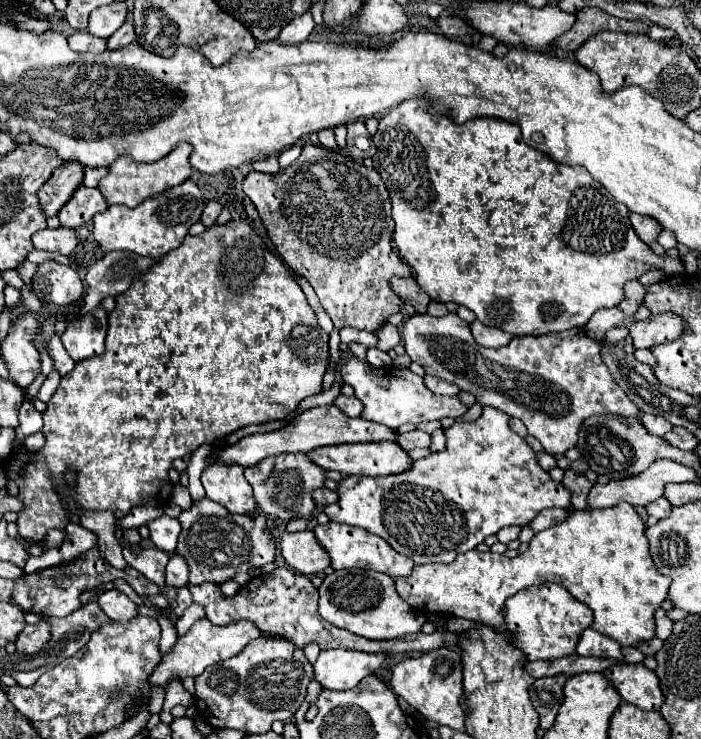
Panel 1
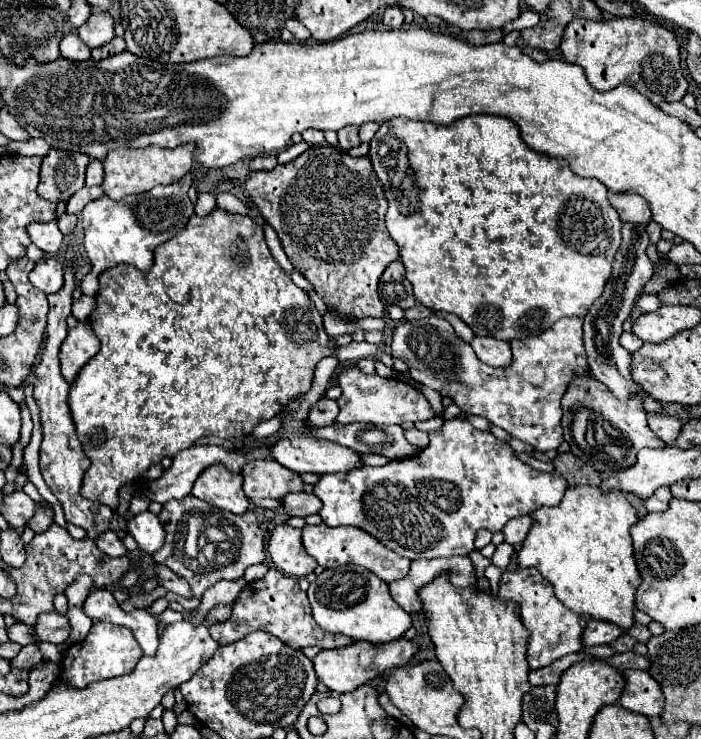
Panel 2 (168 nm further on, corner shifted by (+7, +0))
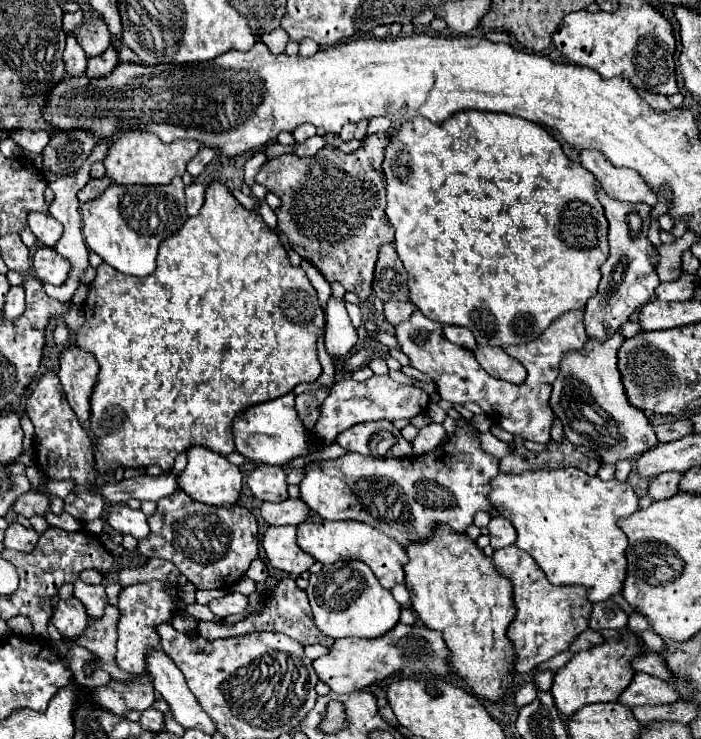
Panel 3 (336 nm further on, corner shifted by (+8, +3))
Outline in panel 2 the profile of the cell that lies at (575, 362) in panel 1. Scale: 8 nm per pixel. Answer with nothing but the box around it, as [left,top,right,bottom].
[391,315,589,451]

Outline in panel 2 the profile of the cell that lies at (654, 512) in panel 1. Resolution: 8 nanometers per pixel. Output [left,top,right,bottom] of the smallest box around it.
[645,487,673,511]

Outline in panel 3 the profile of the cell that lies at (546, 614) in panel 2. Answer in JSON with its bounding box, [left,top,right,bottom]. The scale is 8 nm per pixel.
[492,546,592,672]

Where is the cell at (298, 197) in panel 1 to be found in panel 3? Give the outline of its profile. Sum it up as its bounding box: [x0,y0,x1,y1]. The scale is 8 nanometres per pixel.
[256,132,394,302]

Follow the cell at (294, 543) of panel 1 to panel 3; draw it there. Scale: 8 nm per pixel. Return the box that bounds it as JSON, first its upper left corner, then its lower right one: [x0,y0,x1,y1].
[262,526,316,576]

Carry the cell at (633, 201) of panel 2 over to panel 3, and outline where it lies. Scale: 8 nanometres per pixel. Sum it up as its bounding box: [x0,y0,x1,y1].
[580,152,658,206]

